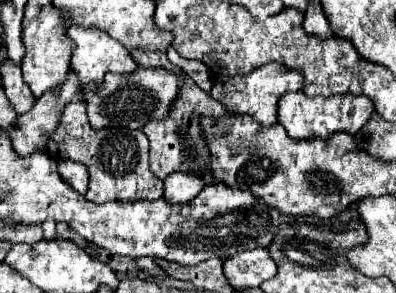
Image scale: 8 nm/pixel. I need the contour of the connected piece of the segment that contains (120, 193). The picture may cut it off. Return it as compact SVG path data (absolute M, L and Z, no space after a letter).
M72 101L62 111L62 119L54 135L50 137L50 145L46 147L52 159L72 159L80 161L90 171L90 187L86 199L94 203L108 201L154 201L162 197L164 185L150 171L148 165L148 139L142 131L132 131L124 127L106 127L96 131L88 123L86 103Z

